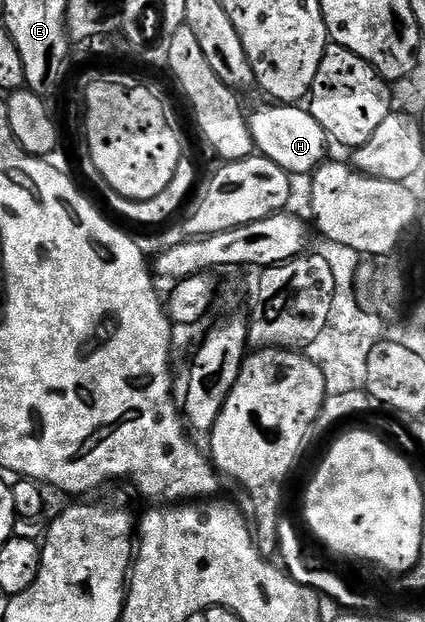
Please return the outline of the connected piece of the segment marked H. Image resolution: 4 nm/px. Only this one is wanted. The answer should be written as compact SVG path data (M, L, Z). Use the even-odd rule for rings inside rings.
M264 102L252 113L248 113L249 129L253 139L253 147L262 156L266 156L275 166L279 166L290 177L308 177L326 163L325 156L331 149L331 141L323 126L315 122L308 107Z

